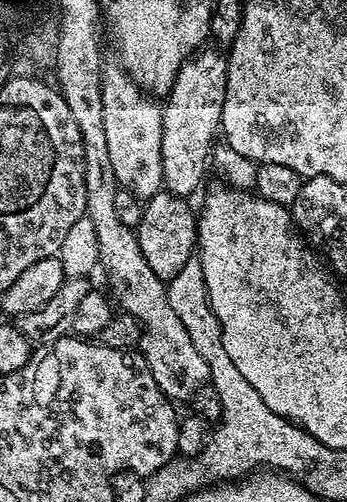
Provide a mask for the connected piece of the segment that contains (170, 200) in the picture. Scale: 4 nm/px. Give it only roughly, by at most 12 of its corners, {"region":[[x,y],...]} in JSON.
{"region":[[163,189],[143,204],[141,253],[167,283],[197,248],[197,214]]}

